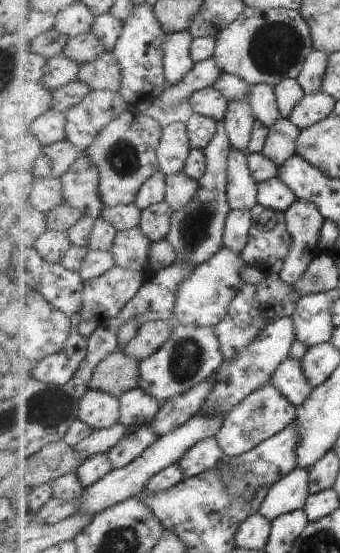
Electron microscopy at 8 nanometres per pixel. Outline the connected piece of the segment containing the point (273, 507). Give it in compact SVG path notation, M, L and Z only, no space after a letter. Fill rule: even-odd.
M298 466L296 471L292 471L290 475L286 475L284 479L280 479L276 485L270 488L269 494L265 498L260 511L262 515L268 517L270 521L276 521L276 519L281 518L282 515L305 509L312 494L309 469Z

